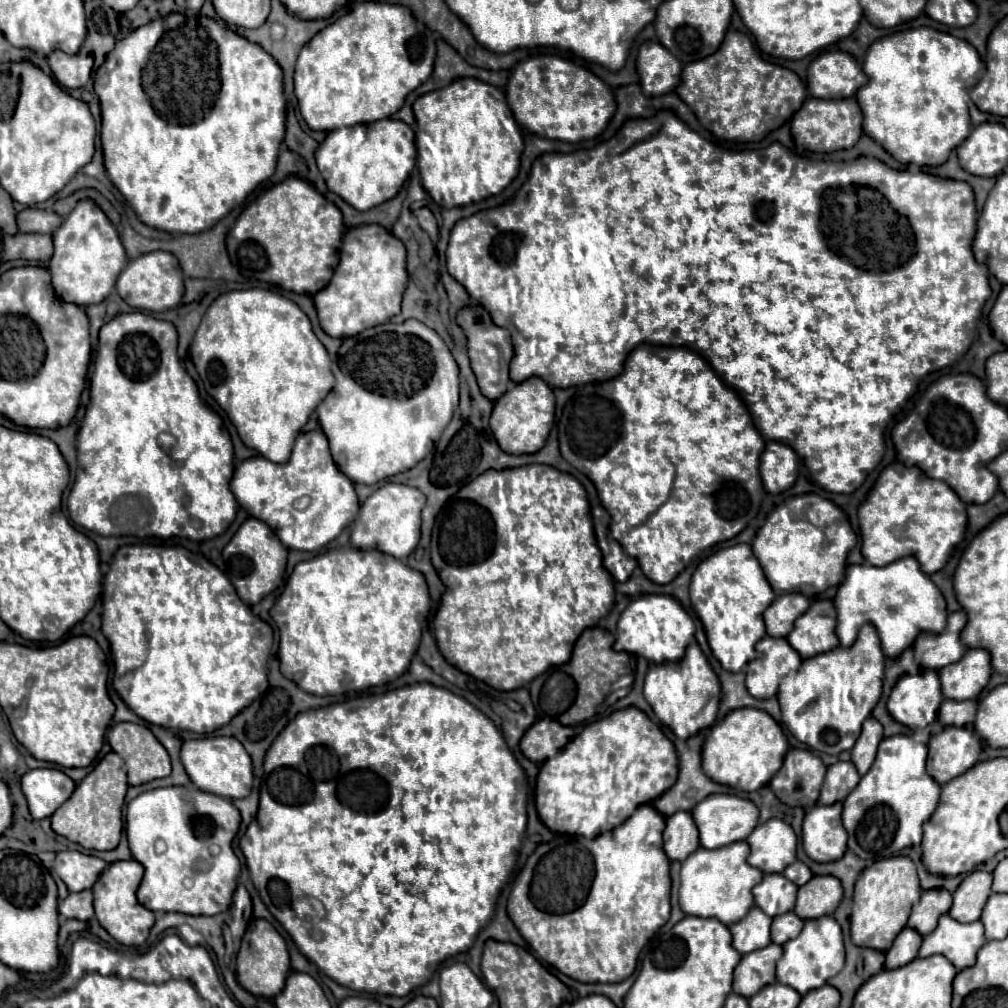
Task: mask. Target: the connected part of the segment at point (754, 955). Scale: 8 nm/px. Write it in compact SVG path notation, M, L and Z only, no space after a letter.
M769 944L765 948L753 950L745 954L735 968L733 978L733 992L751 998L753 992L759 992L765 984L773 984L775 978L775 964L783 956L783 948L779 944Z

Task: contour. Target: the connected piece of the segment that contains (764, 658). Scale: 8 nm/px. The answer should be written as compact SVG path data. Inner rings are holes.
M773 636L761 638L755 644L755 650L757 658L745 666L747 690L755 698L775 696L787 656L795 656L797 664L801 662L801 656L789 646L785 638L773 638Z

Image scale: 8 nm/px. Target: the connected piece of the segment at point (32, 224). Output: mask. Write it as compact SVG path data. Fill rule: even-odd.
M25 208L17 214L17 224L21 232L47 232L53 234L61 226L63 218L53 210L41 208Z

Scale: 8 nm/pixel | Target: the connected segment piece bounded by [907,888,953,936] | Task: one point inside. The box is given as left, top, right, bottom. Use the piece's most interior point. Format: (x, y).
(933, 903)

